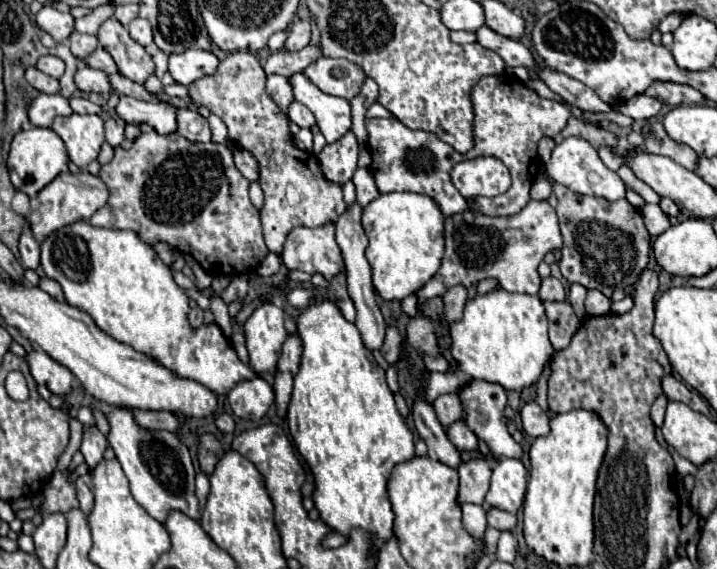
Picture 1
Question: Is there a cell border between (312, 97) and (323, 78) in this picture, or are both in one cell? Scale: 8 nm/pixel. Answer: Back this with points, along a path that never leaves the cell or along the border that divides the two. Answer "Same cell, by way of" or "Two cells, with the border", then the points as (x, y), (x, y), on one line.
Two cells, with the border (303, 72), (303, 75), (323, 93), (350, 100)

